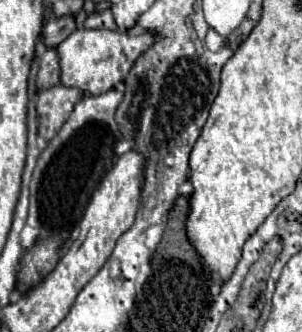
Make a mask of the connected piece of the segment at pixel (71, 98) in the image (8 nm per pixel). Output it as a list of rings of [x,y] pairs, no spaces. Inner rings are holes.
[[[63,84],[39,92],[37,116],[39,116],[39,136],[43,140],[51,140],[57,134],[59,126],[63,126],[67,114],[71,114],[79,96],[81,96],[79,88]]]

